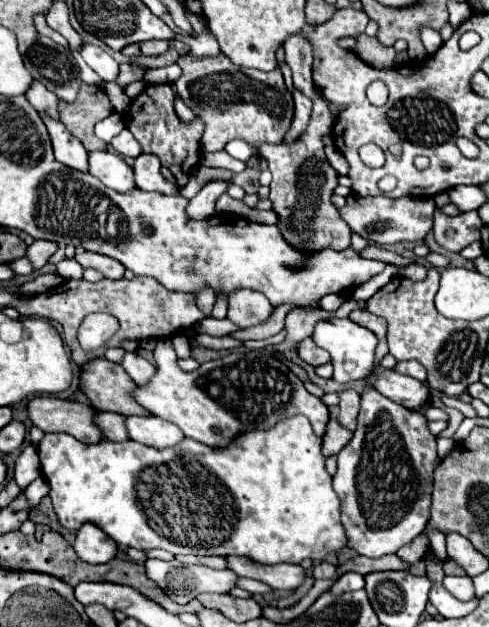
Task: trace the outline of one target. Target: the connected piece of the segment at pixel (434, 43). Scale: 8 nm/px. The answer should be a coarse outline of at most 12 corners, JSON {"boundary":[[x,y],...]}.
{"boundary":[[426,27],[422,41],[428,55],[442,45],[440,33]]}

